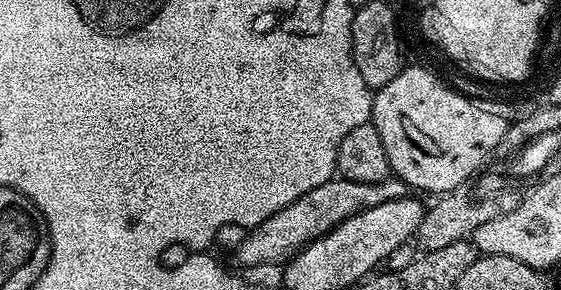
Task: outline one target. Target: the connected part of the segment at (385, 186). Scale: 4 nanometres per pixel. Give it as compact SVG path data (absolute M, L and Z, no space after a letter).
M395 176L378 183L354 182L344 177L337 177L302 194L290 206L278 210L270 218L251 229L235 249L234 256L244 266L264 266L266 264L278 264L291 259L305 245L324 236L330 230L340 225L346 218L353 217L354 214L370 210L371 207L380 206L384 202L393 201L409 195L410 189L404 180Z

